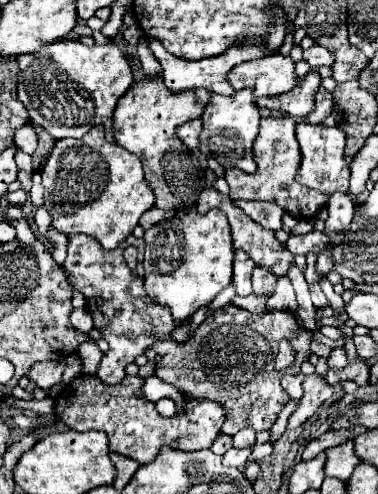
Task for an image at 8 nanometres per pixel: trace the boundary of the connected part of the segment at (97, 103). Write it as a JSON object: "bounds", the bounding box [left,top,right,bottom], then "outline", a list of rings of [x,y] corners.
{"bounds":[18,40,132,140],"outline":[[[60,40],[36,54],[18,56],[18,98],[30,112],[30,120],[50,132],[52,138],[82,138],[92,126],[104,124],[112,140],[112,114],[118,98],[130,88],[132,70],[116,42],[84,46],[76,40]]]}

